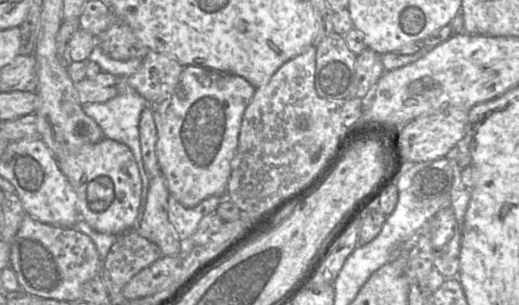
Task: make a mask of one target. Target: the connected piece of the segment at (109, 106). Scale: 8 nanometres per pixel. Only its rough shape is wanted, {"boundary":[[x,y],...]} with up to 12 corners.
{"boundary":[[122,90],[103,103],[82,104],[106,138],[128,146],[141,177],[135,226],[143,218],[150,181],[142,160],[141,112],[148,101]]}

